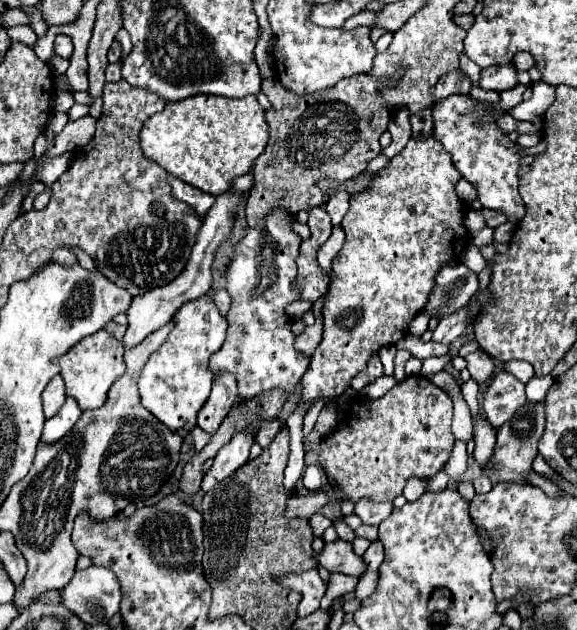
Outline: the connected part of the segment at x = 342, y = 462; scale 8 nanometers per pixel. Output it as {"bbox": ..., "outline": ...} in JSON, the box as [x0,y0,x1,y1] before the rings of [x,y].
{"bbox":[319,375,455,503],"outline":[[[423,375],[407,377],[403,383],[397,383],[391,391],[387,391],[381,399],[371,401],[361,395],[355,397],[347,419],[343,419],[337,429],[321,441],[319,465],[337,481],[339,487],[333,489],[333,493],[339,499],[345,497],[353,503],[363,497],[371,501],[393,501],[397,495],[403,493],[403,487],[409,479],[431,479],[437,471],[443,469],[455,443],[455,437],[451,433],[451,417],[453,403],[443,389],[433,385]]]}

